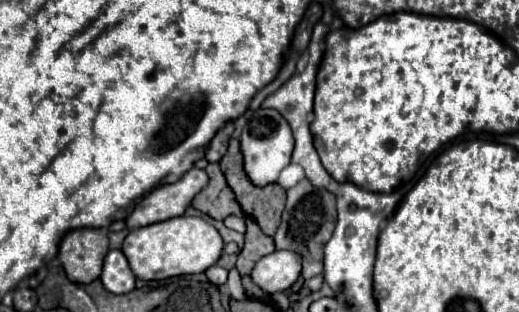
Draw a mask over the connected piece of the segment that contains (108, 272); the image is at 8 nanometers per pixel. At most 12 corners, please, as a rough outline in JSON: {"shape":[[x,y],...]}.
{"shape":[[109,251],[101,281],[107,291],[133,291],[135,275],[123,251]]}

